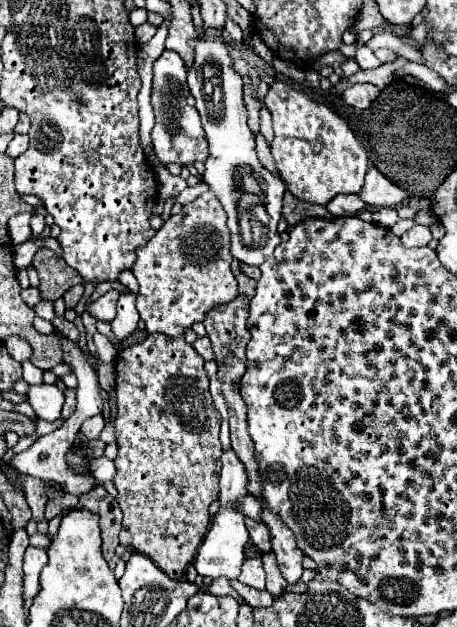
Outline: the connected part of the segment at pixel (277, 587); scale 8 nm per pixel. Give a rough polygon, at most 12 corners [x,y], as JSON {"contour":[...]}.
{"contour":[[273,552],[263,554],[267,592],[283,594],[287,582],[281,578]]}

